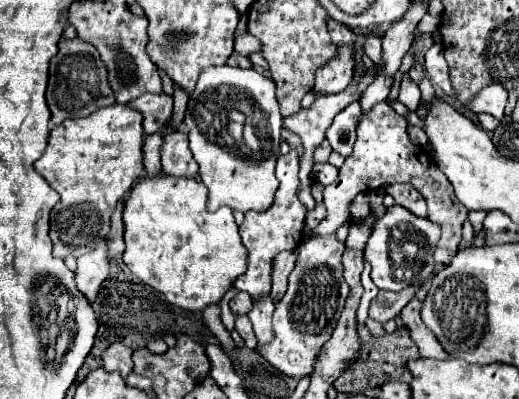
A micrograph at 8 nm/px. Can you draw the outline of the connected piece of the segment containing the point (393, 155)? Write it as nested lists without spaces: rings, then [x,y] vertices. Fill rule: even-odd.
[[[379,102],[367,116],[361,116],[357,126],[357,140],[353,146],[353,154],[345,158],[339,176],[333,184],[325,186],[323,190],[323,202],[327,206],[327,216],[319,222],[311,234],[335,234],[339,226],[343,226],[349,218],[349,202],[359,192],[378,190],[395,183],[411,182],[427,200],[429,206],[429,220],[441,226],[441,240],[435,250],[435,262],[451,262],[451,258],[457,254],[459,242],[461,242],[461,226],[467,220],[467,208],[457,202],[457,196],[453,192],[451,182],[441,174],[437,164],[433,162],[431,154],[423,148],[417,148],[407,138],[407,120],[399,116],[389,102]]]

